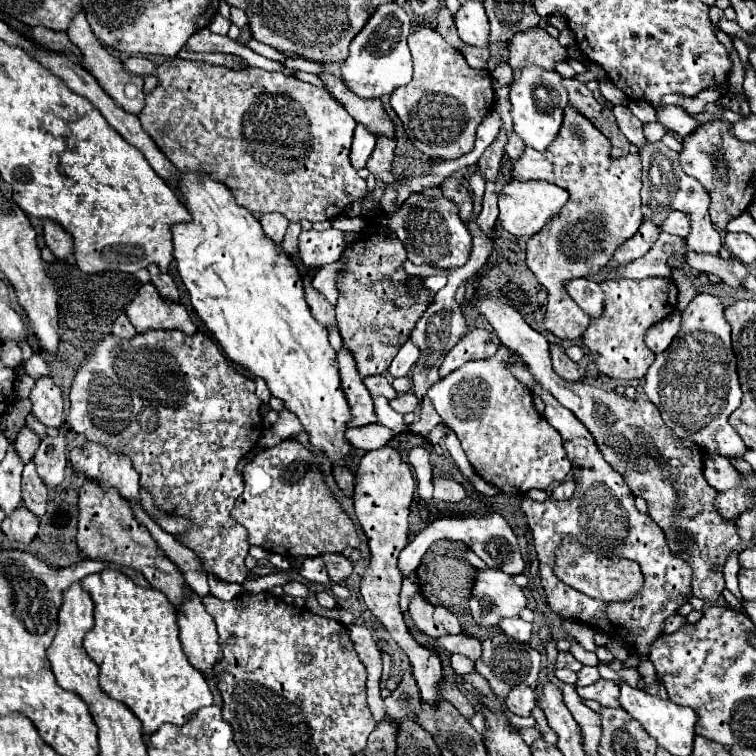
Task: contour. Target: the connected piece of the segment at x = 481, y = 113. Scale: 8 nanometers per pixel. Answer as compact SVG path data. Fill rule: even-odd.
M426 26L408 36L408 48L414 62L414 78L410 84L392 92L390 104L400 116L410 142L430 158L454 160L468 154L474 148L478 124L494 104L490 74L470 68L458 50Z

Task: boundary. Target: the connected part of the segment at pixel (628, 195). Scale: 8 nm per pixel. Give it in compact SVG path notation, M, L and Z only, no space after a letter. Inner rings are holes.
M572 104L564 108L560 134L548 150L538 152L526 148L524 156L512 162L514 180L546 180L562 186L570 194L560 214L556 214L556 218L552 218L552 222L536 232L526 244L526 264L538 282L548 290L544 328L560 340L580 340L590 324L588 314L576 306L576 302L564 292L562 284L570 278L602 272L616 248L632 238L642 224L640 170L642 166L638 154L612 158L608 138Z

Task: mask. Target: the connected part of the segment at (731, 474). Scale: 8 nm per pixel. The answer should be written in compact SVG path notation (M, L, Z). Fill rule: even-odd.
M720 454L704 456L704 478L712 488L734 488L740 484L740 472Z

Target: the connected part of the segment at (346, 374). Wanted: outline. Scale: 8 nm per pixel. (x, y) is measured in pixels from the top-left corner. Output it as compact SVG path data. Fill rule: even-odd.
M342 346L338 350L338 362L340 362L340 380L342 380L342 388L346 392L348 404L352 408L354 420L350 422L352 426L366 426L366 424L376 424L376 412L374 412L374 402L370 392L366 390L362 376L356 370L356 362L352 358L352 352Z

